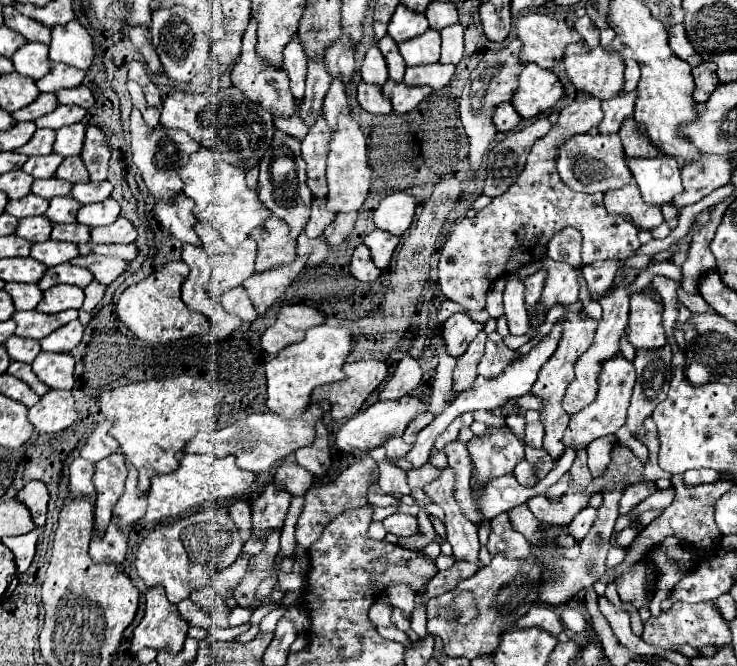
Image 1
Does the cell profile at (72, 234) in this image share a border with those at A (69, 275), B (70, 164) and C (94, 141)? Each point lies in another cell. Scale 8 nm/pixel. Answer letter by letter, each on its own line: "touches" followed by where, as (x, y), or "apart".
A: apart
B: apart
C: apart

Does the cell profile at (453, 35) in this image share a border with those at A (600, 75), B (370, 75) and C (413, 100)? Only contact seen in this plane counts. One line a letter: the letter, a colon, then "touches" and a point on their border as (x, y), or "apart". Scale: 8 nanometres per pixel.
A: apart
B: apart
C: apart

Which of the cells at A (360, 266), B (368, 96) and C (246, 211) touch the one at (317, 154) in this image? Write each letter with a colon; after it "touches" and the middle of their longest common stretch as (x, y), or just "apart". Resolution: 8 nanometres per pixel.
A: apart
B: apart
C: apart

